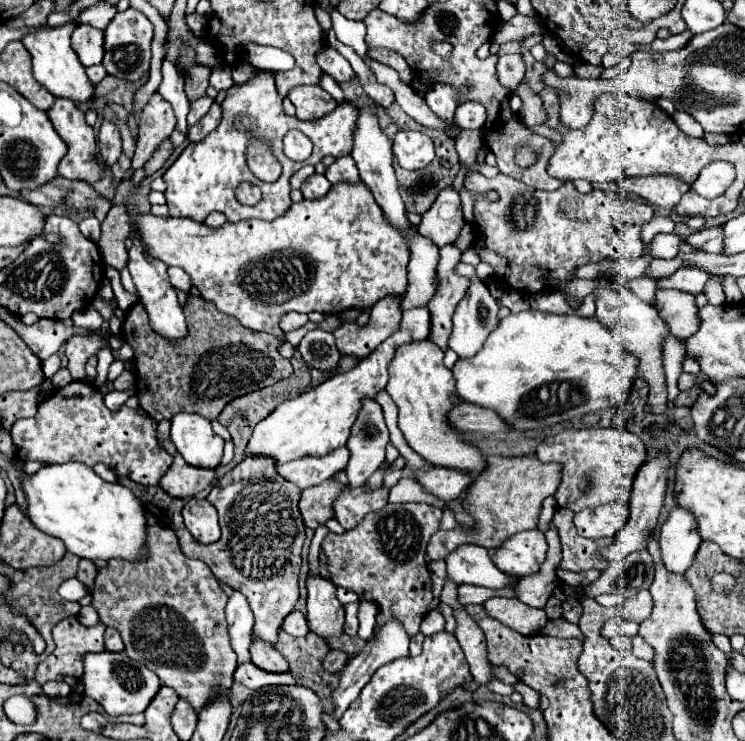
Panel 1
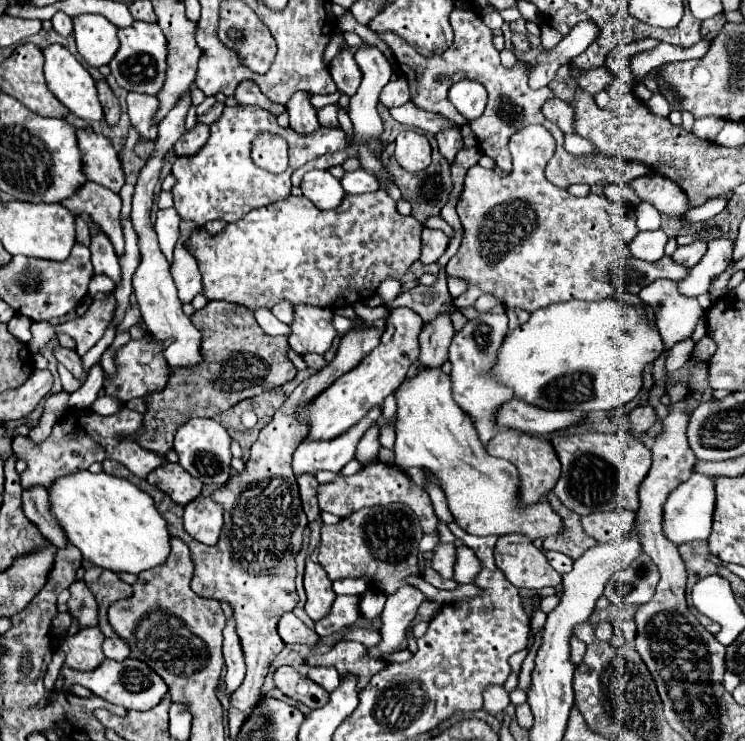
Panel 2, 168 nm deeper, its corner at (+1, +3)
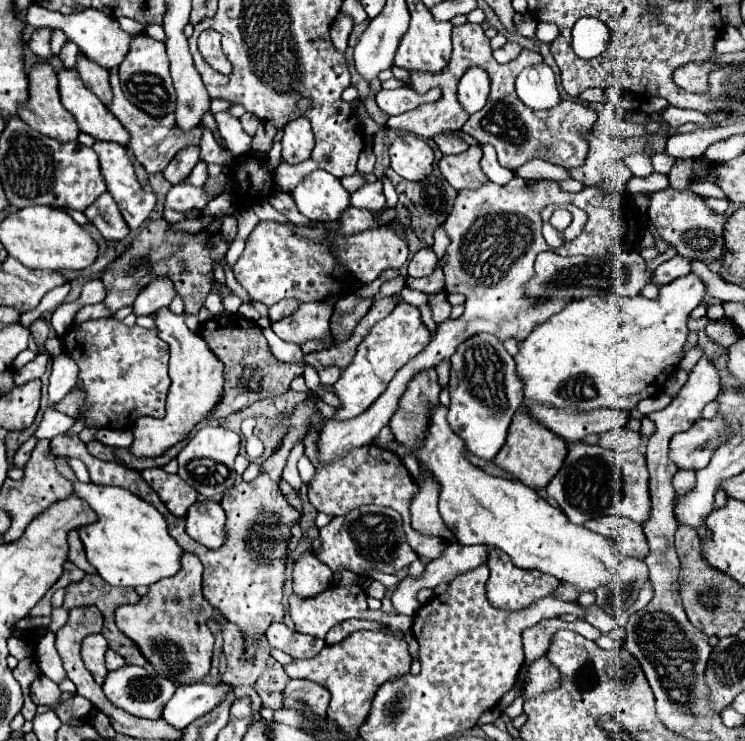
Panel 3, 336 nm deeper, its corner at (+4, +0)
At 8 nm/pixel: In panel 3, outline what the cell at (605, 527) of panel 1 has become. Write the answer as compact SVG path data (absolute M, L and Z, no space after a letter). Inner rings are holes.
M601 516L595 520L587 520L583 524L591 532L597 532L609 540L615 542L619 556L633 556L633 558L645 558L649 552L645 534L641 524L631 522L623 516Z

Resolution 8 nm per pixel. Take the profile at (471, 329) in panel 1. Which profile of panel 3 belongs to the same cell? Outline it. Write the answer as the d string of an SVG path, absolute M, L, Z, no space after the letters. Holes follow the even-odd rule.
M475 334L459 344L451 356L449 380L451 406L447 420L451 428L465 440L467 450L483 460L493 460L505 442L513 414L523 404L523 384L515 374L513 356L493 334Z

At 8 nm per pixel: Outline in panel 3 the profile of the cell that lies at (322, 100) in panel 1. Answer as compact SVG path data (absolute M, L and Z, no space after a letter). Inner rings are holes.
M295 118L283 128L283 160L287 164L303 162L311 156L313 150L313 132L307 118Z

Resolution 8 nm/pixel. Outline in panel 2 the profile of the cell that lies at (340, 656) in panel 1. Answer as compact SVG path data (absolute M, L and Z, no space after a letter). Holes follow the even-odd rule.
M312 667L308 671L308 679L324 687L328 693L332 693L340 685L338 671L332 671L332 667Z

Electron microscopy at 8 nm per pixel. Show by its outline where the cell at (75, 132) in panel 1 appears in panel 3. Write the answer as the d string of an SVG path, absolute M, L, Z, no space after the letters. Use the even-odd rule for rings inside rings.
M97 140L97 142L93 144L93 150L95 150L97 156L99 156L99 166L101 166L101 174L103 174L105 182L107 182L107 192L115 198L115 202L117 202L121 214L123 214L123 220L127 222L127 226L129 226L131 230L139 228L139 226L147 220L147 216L151 214L151 210L155 208L155 202L157 202L155 194L143 192L143 188L141 188L139 182L137 182L133 164L131 164L129 158L127 158L127 150L125 150L123 146L111 144L111 142L99 142L99 140Z

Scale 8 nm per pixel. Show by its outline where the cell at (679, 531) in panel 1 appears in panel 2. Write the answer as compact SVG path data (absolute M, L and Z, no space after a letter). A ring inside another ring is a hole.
M692 475L684 483L680 483L664 503L664 531L666 537L676 543L688 543L696 539L708 539L712 531L712 515L716 505L716 491L714 491L714 479L706 475Z

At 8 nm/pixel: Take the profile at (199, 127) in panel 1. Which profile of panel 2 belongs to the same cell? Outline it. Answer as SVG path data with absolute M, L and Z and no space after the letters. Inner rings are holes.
M198 123L198 127L194 127L192 131L188 131L186 135L182 135L182 139L176 141L174 145L174 155L176 157L186 157L186 155L196 155L204 143L208 141L208 125Z

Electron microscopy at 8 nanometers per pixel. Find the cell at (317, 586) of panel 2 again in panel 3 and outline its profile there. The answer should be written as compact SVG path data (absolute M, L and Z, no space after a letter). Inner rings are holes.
M305 552L297 558L293 568L293 592L301 598L313 598L333 584L333 572L319 562L313 552Z

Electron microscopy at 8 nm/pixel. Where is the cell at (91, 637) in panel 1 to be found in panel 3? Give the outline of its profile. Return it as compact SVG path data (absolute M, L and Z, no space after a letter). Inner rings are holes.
M89 634L83 640L81 646L81 658L87 666L87 670L93 674L97 684L103 684L105 676L107 676L107 668L105 668L105 652L107 652L107 640L103 638L103 634Z

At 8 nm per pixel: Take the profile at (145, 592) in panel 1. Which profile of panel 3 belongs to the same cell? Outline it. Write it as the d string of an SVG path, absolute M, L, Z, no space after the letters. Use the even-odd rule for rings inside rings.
M183 552L181 570L171 578L161 578L155 586L149 586L147 594L131 606L119 606L115 610L117 628L131 638L141 650L143 658L153 670L175 682L177 686L187 682L201 682L211 668L215 638L207 626L213 616L213 606L201 596L203 564L195 554Z

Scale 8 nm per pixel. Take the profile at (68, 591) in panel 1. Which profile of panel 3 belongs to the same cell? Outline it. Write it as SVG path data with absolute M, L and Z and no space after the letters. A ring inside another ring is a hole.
M59 606L59 608L53 608L53 612L51 612L51 618L53 618L53 622L51 622L51 626L47 628L47 630L53 630L53 632L57 632L63 624L65 624L65 620L67 620L67 610L63 610L63 606Z

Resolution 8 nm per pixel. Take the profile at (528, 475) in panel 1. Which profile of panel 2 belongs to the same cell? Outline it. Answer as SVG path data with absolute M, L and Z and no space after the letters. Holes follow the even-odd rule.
M500 429L494 435L494 439L486 445L486 451L492 457L504 457L518 467L520 481L522 481L522 501L524 503L540 501L556 485L556 481L560 477L560 461L558 461L558 455L556 455L556 451L554 451L554 447L548 439L532 437L532 435L516 431L516 429Z

